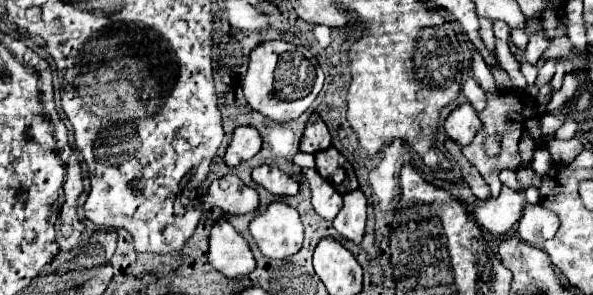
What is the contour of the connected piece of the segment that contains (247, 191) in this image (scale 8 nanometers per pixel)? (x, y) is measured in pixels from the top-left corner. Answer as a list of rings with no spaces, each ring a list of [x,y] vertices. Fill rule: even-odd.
[[[232,173],[212,181],[212,185],[204,195],[204,201],[220,207],[226,215],[252,213],[260,203],[258,193]]]

